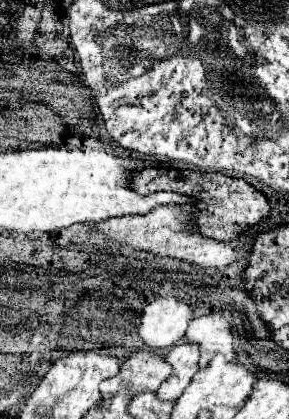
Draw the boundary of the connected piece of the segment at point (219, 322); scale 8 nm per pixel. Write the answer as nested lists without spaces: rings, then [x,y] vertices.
[[[222,313],[192,319],[186,329],[186,339],[188,343],[198,343],[200,347],[200,369],[204,369],[216,353],[222,353],[228,363],[236,361],[236,353],[232,347],[236,335],[232,333],[230,323],[222,317]]]

